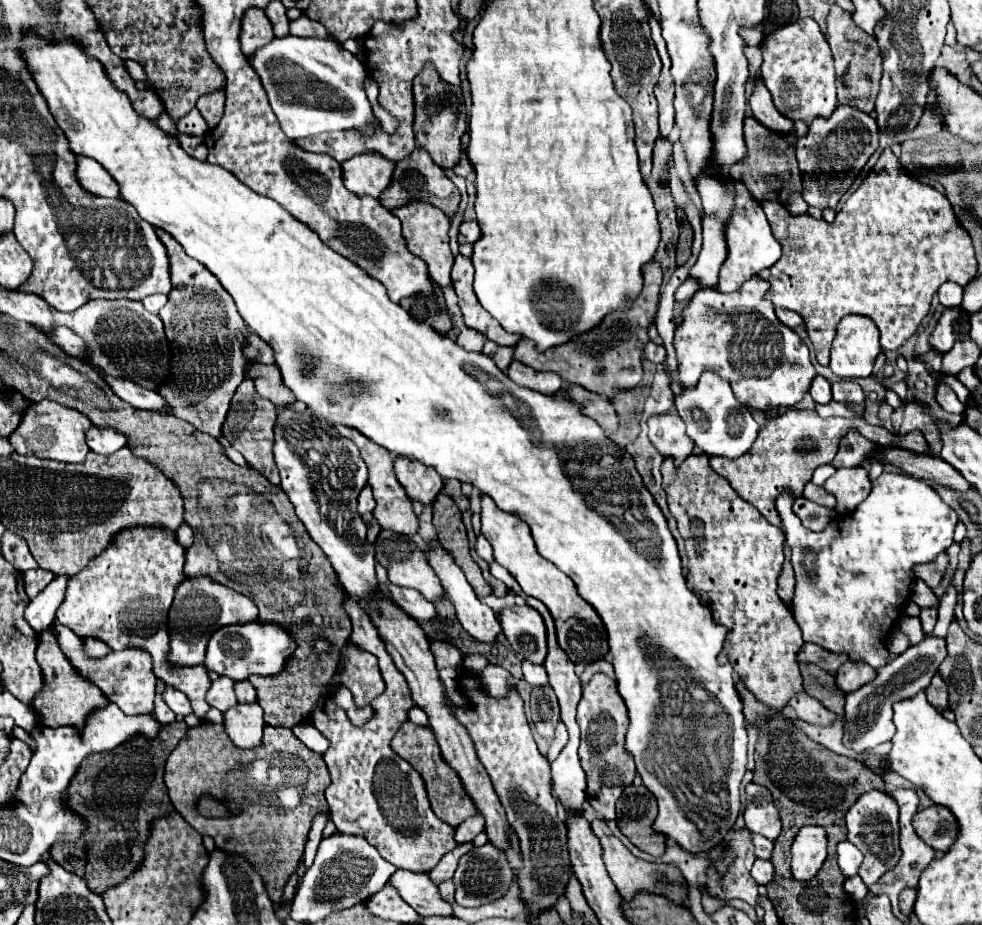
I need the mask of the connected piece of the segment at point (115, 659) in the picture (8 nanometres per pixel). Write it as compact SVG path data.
M54 622L52 628L56 630L60 648L70 658L74 668L80 670L80 674L84 674L88 680L92 680L110 702L122 708L122 712L126 714L152 714L154 712L156 676L152 672L152 656L148 656L144 648L124 648L120 652L108 652L108 656L102 656L102 660L96 660L94 656L88 656L88 652L84 652L84 640L76 636L70 628L58 622Z

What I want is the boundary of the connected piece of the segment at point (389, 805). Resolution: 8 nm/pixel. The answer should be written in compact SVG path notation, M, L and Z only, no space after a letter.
M346 598L344 608L352 620L350 640L378 658L386 690L372 702L376 712L374 718L360 728L352 726L344 710L330 700L334 688L338 688L338 676L334 676L330 688L322 692L322 700L314 708L310 722L330 740L330 748L324 752L324 762L332 778L330 786L326 788L330 818L338 832L366 838L372 846L376 846L380 856L396 868L430 872L444 854L458 846L454 840L456 828L444 824L432 812L422 776L412 768L412 764L402 760L390 748L392 736L402 722L406 722L406 710L414 706L406 678L396 670L384 648L384 642L378 638L378 632L370 622L370 616L358 606L358 602Z

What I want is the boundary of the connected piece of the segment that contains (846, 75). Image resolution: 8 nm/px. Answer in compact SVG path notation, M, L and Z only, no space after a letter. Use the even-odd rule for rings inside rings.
M838 6L830 8L828 14L828 44L832 48L836 60L836 86L838 86L838 102L852 104L858 110L872 112L874 100L878 96L878 84L882 76L882 56L874 36L860 32L854 26L850 12L844 12Z

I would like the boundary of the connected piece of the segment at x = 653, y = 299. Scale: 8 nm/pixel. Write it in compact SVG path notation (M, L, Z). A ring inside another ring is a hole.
M658 262L644 266L644 288L640 292L640 298L634 302L632 310L628 312L628 318L624 312L612 314L604 318L600 326L586 332L584 336L578 336L576 340L570 340L568 344L556 346L546 350L544 354L536 352L532 340L520 338L520 342L514 346L514 360L520 360L522 364L528 364L536 370L550 370L556 372L562 380L570 384L584 386L590 392L602 394L612 398L618 390L624 388L636 388L642 380L642 350L648 344L648 324L654 320L656 306L658 306L658 292L662 284L662 270Z

